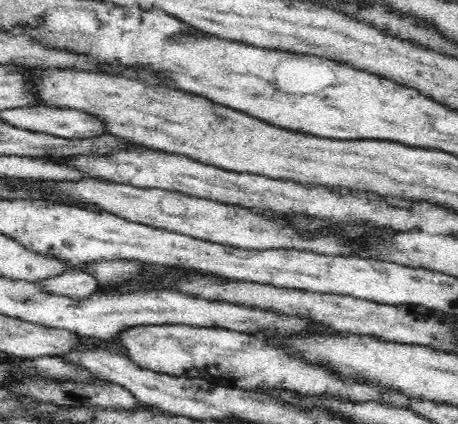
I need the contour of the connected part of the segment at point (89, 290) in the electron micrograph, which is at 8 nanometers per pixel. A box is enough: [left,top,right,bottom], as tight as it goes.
[38,271,99,300]

